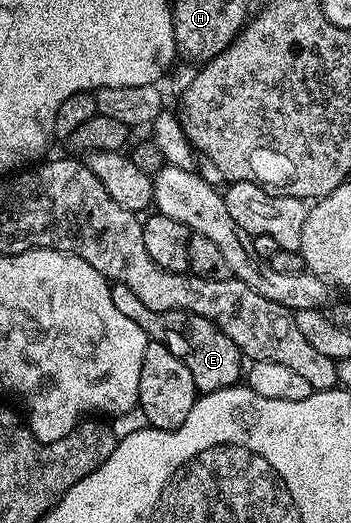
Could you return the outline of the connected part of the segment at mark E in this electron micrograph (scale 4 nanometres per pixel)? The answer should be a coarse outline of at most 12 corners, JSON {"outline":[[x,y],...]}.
{"outline":[[113,284],[116,309],[188,365],[199,392],[239,386],[244,356],[215,323],[148,309]]}

